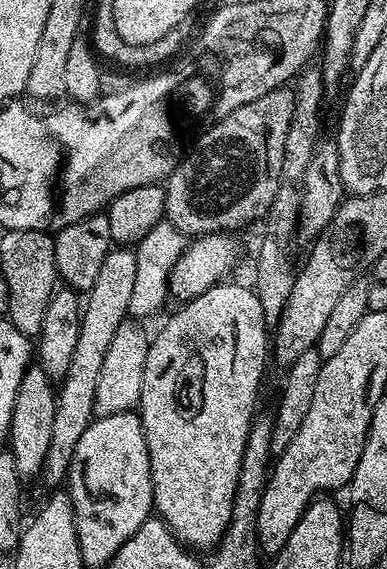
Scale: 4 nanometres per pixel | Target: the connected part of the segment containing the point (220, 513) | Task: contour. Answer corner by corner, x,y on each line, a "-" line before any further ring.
224,280
219,285
201,292
201,296
197,296
193,301
182,303
178,307
180,310
156,334
154,331
149,356
145,356
145,380
141,383
141,400
137,407
138,416
143,422
145,444
149,448
153,500
155,501
154,513
162,518
164,524
175,533
175,537
184,546
194,548
196,551
207,549
210,551
218,546
219,541
223,539
223,533
227,531
233,512
233,500
237,492
237,480
241,472
245,444
251,431
251,423
257,414
255,401
259,398
259,385
263,382
263,369
267,366
267,358
269,362
269,324
263,315
261,300
250,285
238,286
237,283
231,281

